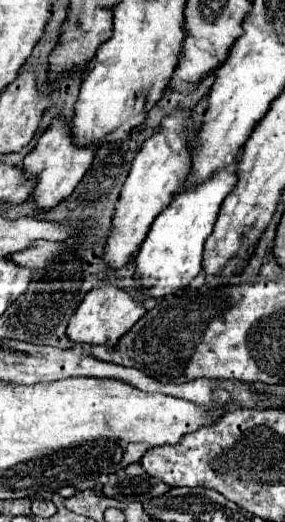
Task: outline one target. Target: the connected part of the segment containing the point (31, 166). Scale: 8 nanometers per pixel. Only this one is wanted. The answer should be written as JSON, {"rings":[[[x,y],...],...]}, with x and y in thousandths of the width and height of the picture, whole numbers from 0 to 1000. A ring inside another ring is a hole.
{"rings":[[[196,228],[175,239],[175,247],[133,266],[119,289],[84,301],[84,320],[77,320],[84,331],[126,347],[105,381],[119,385],[133,408],[161,408],[161,404],[189,400],[211,385],[225,385],[225,377],[253,374],[253,366],[295,339],[302,324],[316,320],[316,312],[330,305],[330,289],[337,289],[337,282],[323,282],[323,278],[295,282],[295,285],[267,282],[260,266],[246,259],[246,243],[225,232]]]}

